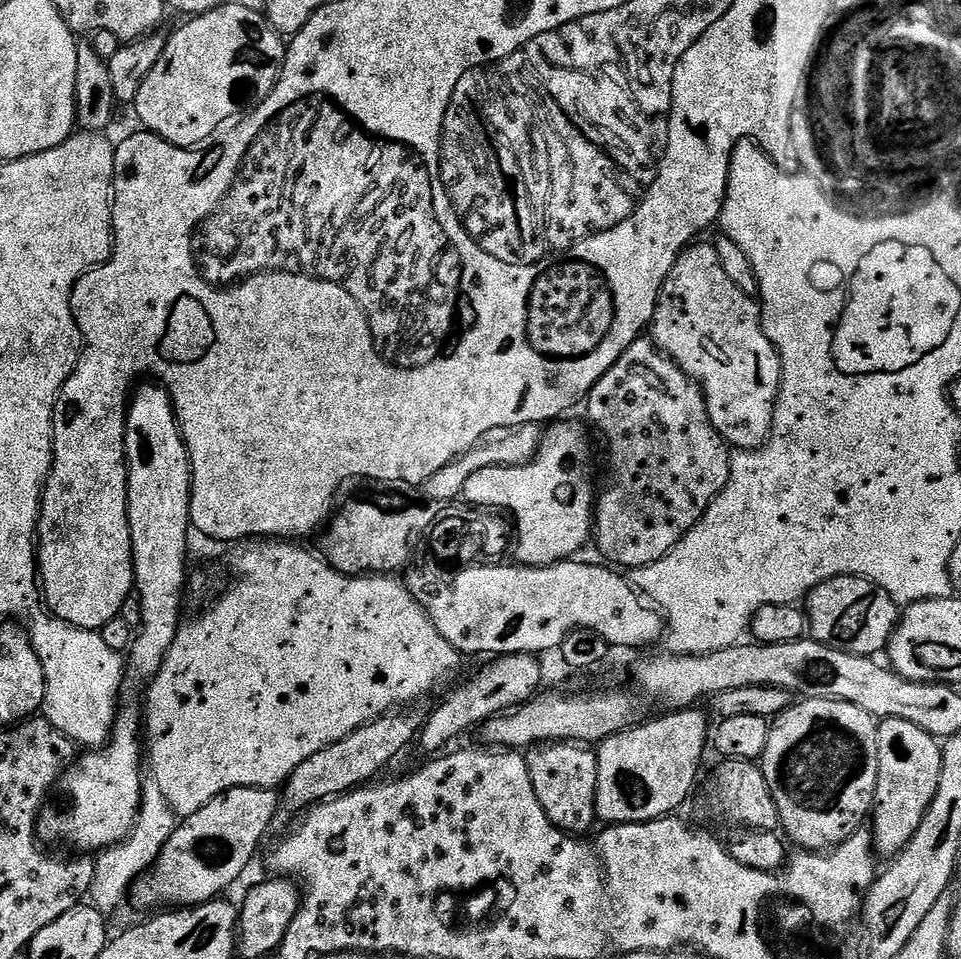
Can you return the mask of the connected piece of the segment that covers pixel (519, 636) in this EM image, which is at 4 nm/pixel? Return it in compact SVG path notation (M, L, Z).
M576 558L561 560L559 564L551 564L545 568L525 568L523 566L517 566L515 563L512 563L512 565L508 564L509 562L497 562L495 564L479 564L477 568L462 568L459 570L449 570L436 562L424 562L424 565L422 565L421 568L412 566L407 569L406 583L410 590L410 594L414 594L414 598L417 602L428 611L428 617L434 622L438 634L442 634L442 638L446 638L446 642L450 642L450 646L454 646L465 657L480 656L483 652L492 652L491 655L493 657L513 656L519 652L531 652L533 654L541 654L540 652L555 653L557 649L559 649L560 643L562 643L563 640L565 640L565 638L576 628L589 628L598 634L602 634L602 638L606 638L606 642L613 649L644 648L647 644L654 643L659 636L661 639L661 637L665 635L666 621L663 615L661 615L655 607L645 603L641 593L637 592L625 577L623 580L623 578L620 577L623 575L621 575L619 571L613 570L611 567L605 566L603 563L600 563L601 565L579 564L578 561L579 559Z

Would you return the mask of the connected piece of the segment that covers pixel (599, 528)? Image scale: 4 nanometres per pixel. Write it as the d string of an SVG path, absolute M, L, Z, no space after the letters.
M651 339L635 340L624 351L622 358L618 358L618 362L614 362L614 366L610 366L606 375L592 387L591 392L586 397L587 404L588 416L592 419L593 426L604 435L604 440L608 443L608 468L612 471L612 477L608 480L608 489L601 496L599 493L594 504L594 544L600 547L601 554L605 556L603 559L617 569L645 568L658 562L666 554L670 554L670 550L674 550L674 546L678 546L680 539L699 522L702 514L706 514L710 502L714 502L714 498L718 498L718 494L730 478L733 453L730 451L729 444L718 434L718 430L714 430L714 422L710 422L710 414L706 410L706 402L704 401L704 391L701 390L700 385L686 375L669 356L659 352Z

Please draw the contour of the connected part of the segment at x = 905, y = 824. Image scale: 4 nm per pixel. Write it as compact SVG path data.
M890 718L878 724L878 782L874 811L870 816L870 831L874 837L874 847L881 857L895 858L908 845L910 838L922 826L922 818L928 812L934 794L938 794L938 782L942 774L942 744L937 737L931 736L922 726L906 722L902 718Z

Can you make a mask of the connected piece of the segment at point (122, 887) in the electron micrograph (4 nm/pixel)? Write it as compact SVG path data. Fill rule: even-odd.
M155 782L145 783L144 797L140 800L140 815L136 818L136 827L125 840L107 849L101 855L104 856L101 860L95 861L96 873L90 893L91 903L101 910L109 910L108 908L118 907L123 900L127 901L132 885L160 857L160 851L164 849L170 836L174 834L177 823L176 811L170 806L170 802L166 802L159 785Z

